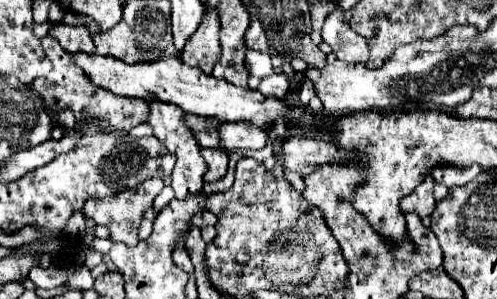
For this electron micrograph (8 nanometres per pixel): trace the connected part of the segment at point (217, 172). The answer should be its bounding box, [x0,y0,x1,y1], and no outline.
[200,148,228,182]

